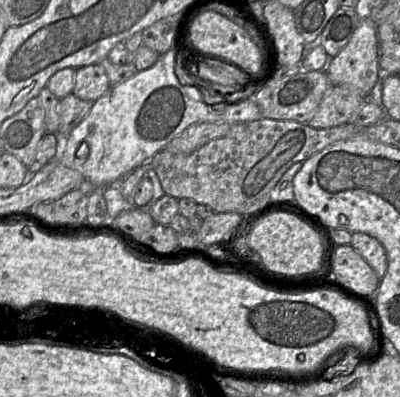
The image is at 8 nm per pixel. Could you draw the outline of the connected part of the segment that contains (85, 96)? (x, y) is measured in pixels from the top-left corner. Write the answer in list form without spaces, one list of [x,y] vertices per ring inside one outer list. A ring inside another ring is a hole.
[[[99,63],[76,69],[72,92],[76,97],[94,103],[107,93],[110,87],[106,71]]]

